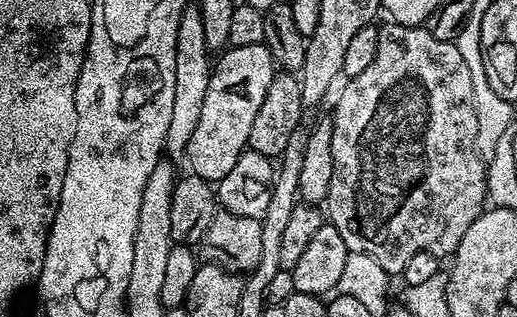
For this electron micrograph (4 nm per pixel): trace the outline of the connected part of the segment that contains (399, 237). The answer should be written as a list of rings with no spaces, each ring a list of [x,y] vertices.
[[[387,21],[379,27],[377,37],[377,57],[357,77],[344,82],[343,92],[335,103],[335,111],[331,115],[333,123],[333,179],[329,184],[329,193],[325,202],[325,215],[341,233],[348,252],[361,253],[371,259],[383,271],[398,276],[405,269],[405,261],[413,257],[413,253],[424,251],[440,257],[454,256],[461,237],[469,230],[469,225],[477,221],[477,217],[485,209],[487,199],[487,168],[477,157],[477,109],[473,109],[473,80],[469,77],[469,65],[461,57],[461,53],[449,41],[437,41],[426,26],[406,27],[394,21]]]

